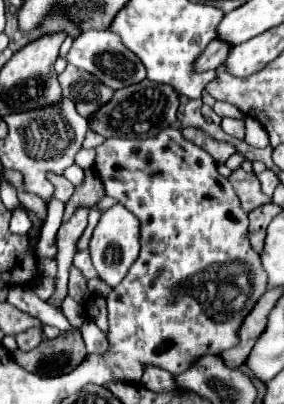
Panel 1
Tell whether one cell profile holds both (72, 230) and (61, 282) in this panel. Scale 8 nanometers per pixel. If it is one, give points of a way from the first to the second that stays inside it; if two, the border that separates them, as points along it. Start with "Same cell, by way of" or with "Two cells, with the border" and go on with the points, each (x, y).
Same cell, by way of (64, 277)

